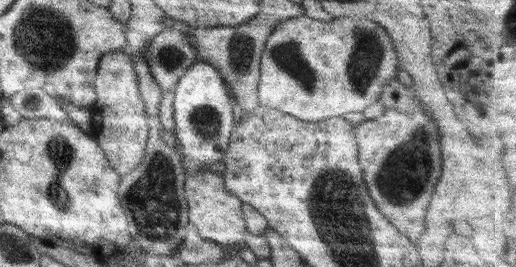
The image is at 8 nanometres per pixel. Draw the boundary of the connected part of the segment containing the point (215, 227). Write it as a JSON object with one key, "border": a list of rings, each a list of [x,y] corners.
{"border":[[[202,170],[194,175],[185,175],[184,186],[189,222],[198,227],[198,235],[202,239],[210,239],[222,245],[244,241],[244,233],[247,232],[243,220],[244,204],[224,188],[222,176]]]}

